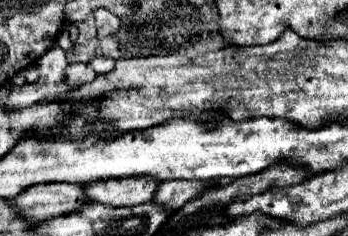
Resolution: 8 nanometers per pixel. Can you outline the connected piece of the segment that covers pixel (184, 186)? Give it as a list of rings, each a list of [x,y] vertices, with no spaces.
[[[163,181],[153,199],[169,205],[169,209],[181,209],[187,201],[203,195],[207,189],[207,181]]]

